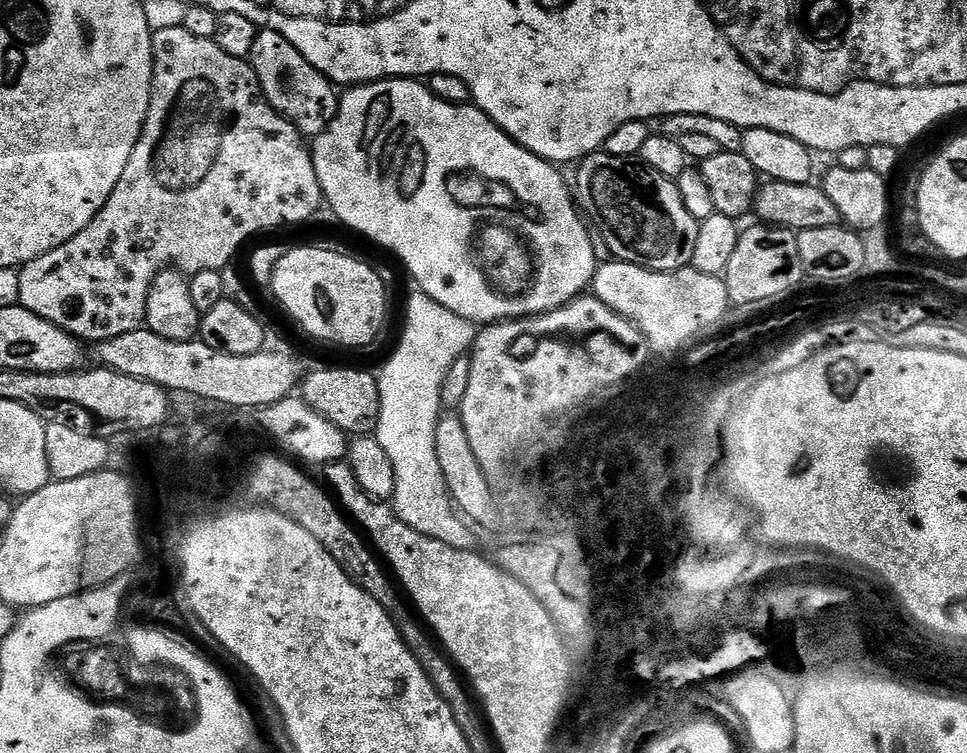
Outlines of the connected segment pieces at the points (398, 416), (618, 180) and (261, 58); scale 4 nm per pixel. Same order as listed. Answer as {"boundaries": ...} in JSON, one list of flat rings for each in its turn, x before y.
{"boundaries":[[[412,290,408,309,404,312,404,333,392,357,378,372,380,413,374,435,394,465,394,494,390,507,410,530,418,530,418,534,426,538,447,544,456,544,458,540,457,513,452,497,436,489,436,483,438,486,443,481,435,453,435,430,442,417,440,391,455,360,471,353,477,331,477,325,458,318,458,314,446,310,446,306,434,302,425,292]],[[603,150,584,157,579,161,576,170,575,203,594,229,598,240,600,235,599,243,604,243,615,259,625,260,634,266,642,266,655,272,673,272,691,265,700,225,694,218,690,218,690,210,686,210,682,202,682,194,676,181,650,170,635,159,614,158]],[[267,30,257,31,250,67,256,76,263,99,279,116,289,120,305,138,321,136,336,116,338,92,332,81,327,80,282,34]]]}

